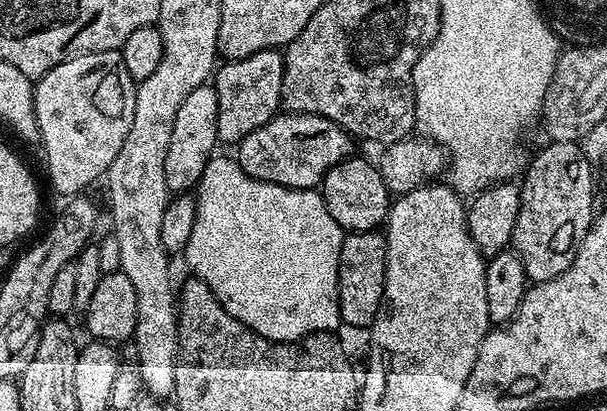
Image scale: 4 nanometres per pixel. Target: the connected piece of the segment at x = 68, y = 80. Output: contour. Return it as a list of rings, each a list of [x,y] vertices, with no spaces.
[[[120,50],[100,51],[76,55],[74,59],[55,65],[55,69],[36,80],[33,89],[37,130],[40,146],[45,146],[45,163],[49,166],[49,179],[53,187],[64,197],[76,197],[89,187],[97,178],[109,170],[111,161],[115,161],[127,132],[131,130],[131,121],[135,121],[136,86],[123,65]]]

